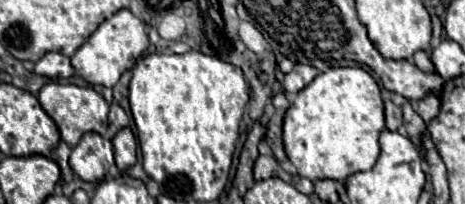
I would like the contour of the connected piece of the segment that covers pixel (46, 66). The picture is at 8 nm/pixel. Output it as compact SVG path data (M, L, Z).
M47 52L37 64L35 74L47 76L47 78L71 78L75 74L75 68L71 64L71 58L61 52Z

